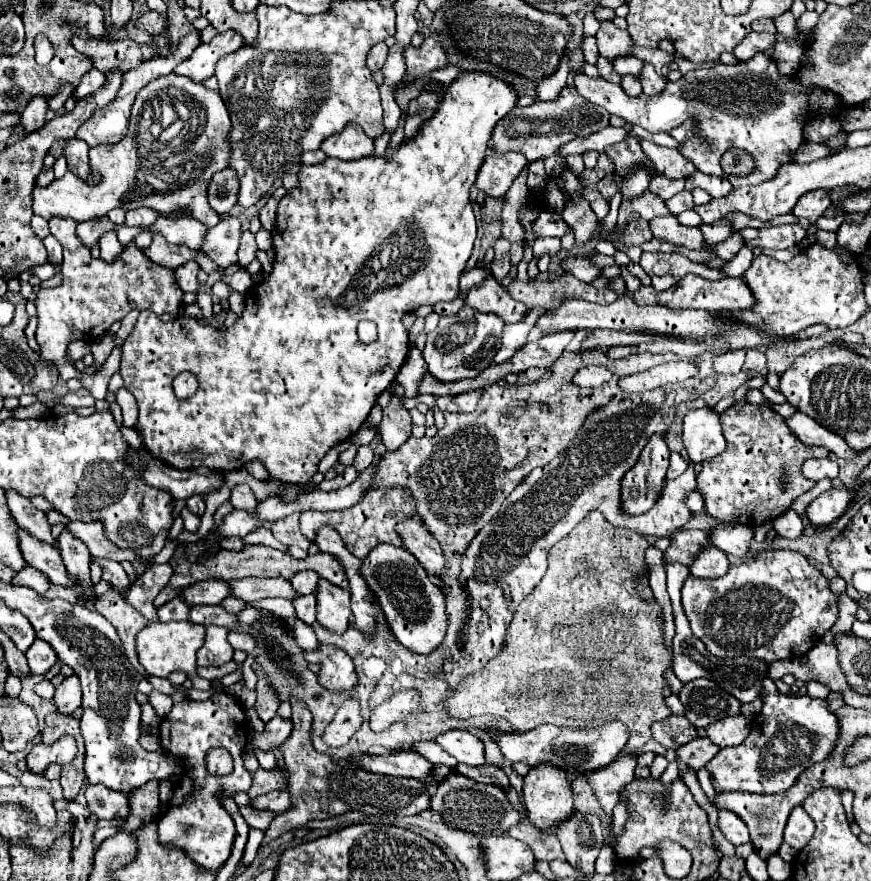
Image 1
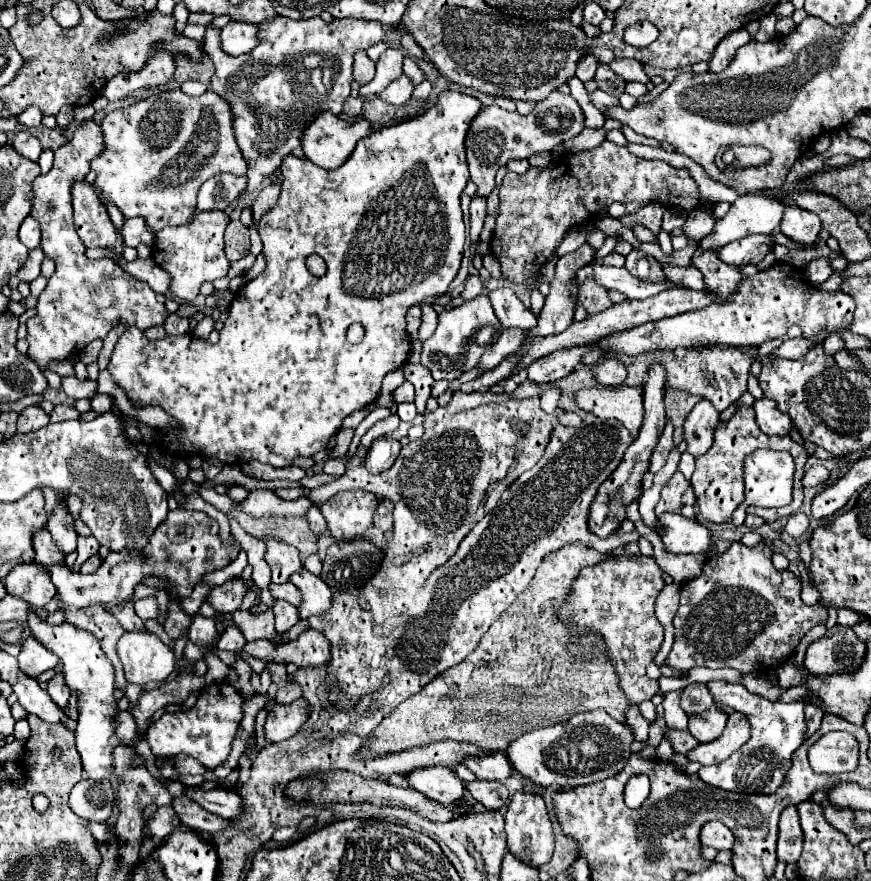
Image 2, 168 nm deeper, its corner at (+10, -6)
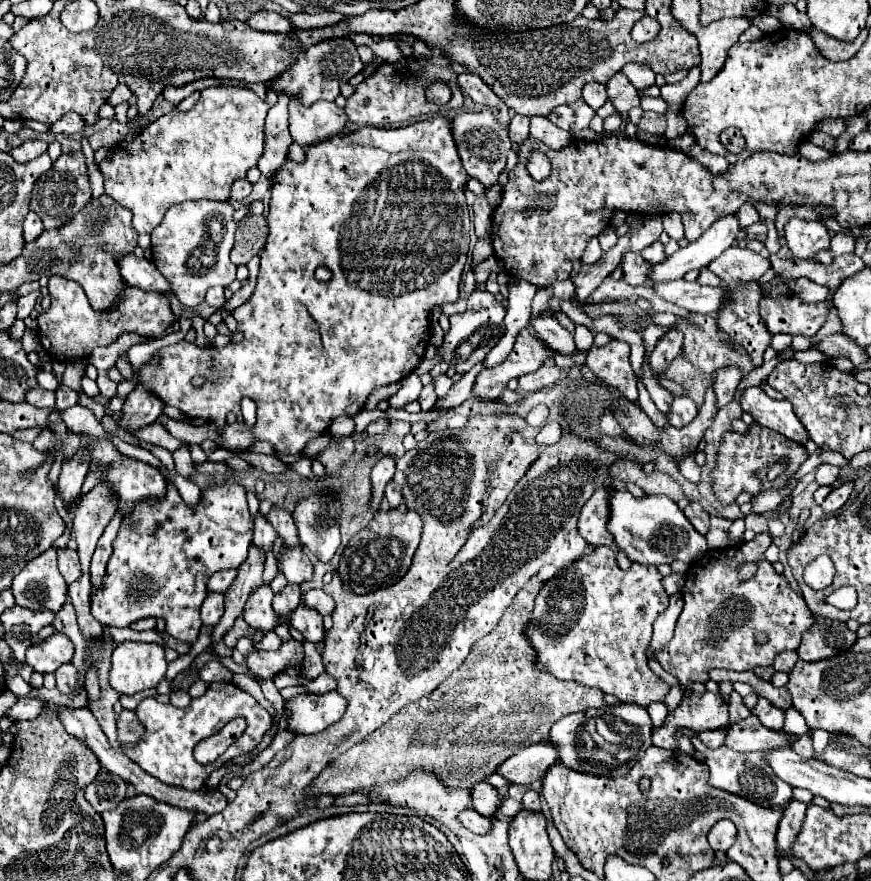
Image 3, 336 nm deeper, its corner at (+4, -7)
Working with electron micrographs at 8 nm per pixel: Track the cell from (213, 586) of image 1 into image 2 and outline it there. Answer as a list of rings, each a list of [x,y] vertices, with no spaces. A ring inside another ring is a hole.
[[[242,580],[224,582],[212,588],[212,592],[206,596],[206,602],[212,604],[216,612],[234,612],[240,608],[244,594],[246,594],[246,584]]]

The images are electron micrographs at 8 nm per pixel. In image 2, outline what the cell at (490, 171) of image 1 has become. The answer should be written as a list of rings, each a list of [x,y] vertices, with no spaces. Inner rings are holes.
[[[474,196],[470,202],[470,240],[480,240],[480,230],[486,218],[486,196]]]

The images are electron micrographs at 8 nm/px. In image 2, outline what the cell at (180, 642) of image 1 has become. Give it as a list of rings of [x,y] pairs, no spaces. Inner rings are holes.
[[[126,632],[118,640],[118,656],[132,684],[164,682],[176,664],[174,650],[148,632]]]

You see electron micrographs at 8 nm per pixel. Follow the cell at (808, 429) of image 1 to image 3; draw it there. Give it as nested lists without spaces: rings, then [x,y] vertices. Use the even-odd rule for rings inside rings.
[[[748,387],[740,397],[740,407],[744,413],[750,413],[762,427],[768,427],[798,443],[808,441],[802,423],[798,421],[792,405],[786,399],[778,401],[768,397],[760,387]]]

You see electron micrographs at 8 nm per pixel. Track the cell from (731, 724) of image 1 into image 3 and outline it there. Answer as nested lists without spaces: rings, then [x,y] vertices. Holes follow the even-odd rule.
[[[690,693],[690,695],[684,695],[680,705],[668,713],[664,725],[654,731],[654,745],[665,749],[674,749],[677,744],[677,739],[674,738],[674,734],[678,729],[692,729],[696,733],[700,731],[706,731],[706,729],[720,729],[720,727],[728,727],[728,705],[722,701],[722,695],[720,693]]]

